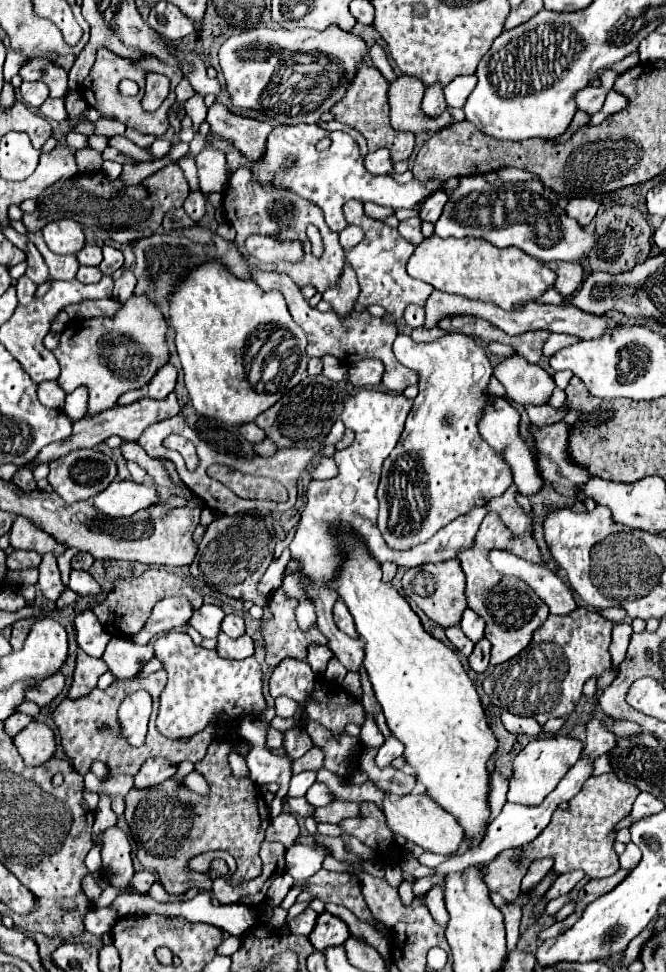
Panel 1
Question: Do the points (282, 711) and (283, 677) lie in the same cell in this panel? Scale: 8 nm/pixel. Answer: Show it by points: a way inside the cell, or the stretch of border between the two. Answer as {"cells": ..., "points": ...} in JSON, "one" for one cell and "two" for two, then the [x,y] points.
{"cells":"two","points":[[275,698],[280,696],[286,696],[290,699],[294,699],[294,701],[301,704]]}

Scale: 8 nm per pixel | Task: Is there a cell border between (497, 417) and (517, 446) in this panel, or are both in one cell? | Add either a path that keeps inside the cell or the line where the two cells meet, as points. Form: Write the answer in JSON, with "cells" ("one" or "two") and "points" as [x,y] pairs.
{"cells":"one","points":[[510,429]]}

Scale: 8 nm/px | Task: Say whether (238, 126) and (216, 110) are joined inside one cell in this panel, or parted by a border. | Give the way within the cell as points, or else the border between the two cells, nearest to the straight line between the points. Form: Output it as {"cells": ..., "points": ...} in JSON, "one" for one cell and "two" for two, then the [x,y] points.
{"cells":"one","points":[[228,116]]}

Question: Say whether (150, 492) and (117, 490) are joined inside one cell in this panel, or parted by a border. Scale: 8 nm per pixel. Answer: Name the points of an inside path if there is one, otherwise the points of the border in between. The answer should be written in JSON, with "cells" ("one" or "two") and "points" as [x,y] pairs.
{"cells":"one","points":[[133,491]]}

